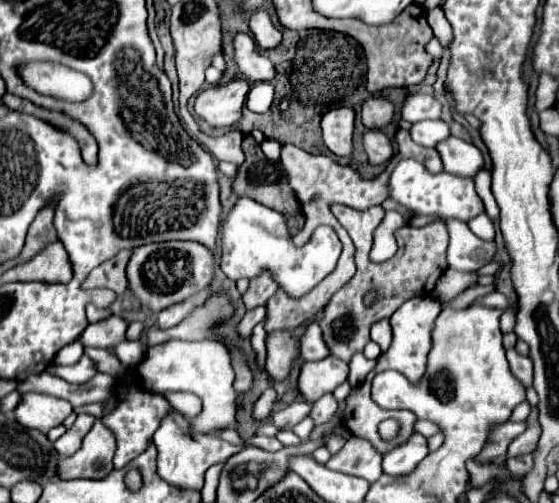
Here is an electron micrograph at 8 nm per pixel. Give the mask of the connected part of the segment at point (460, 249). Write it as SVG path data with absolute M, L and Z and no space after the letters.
M415 216L411 220L411 226L423 227L429 222L443 220L449 228L449 250L447 250L447 262L455 270L479 270L481 266L489 264L497 252L495 240L481 240L477 238L469 226L461 220L441 218L441 216Z

